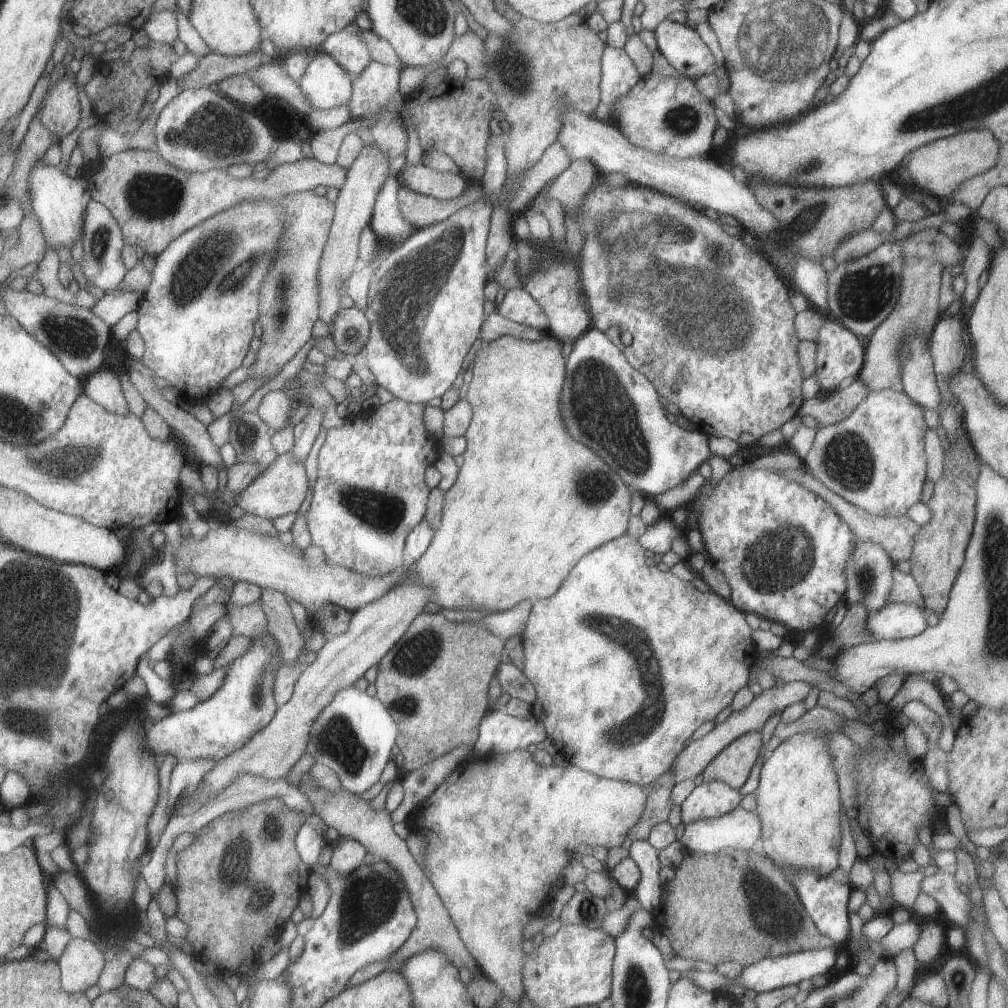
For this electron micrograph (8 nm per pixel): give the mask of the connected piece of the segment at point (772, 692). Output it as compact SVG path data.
M793 681L784 683L783 686L774 686L772 689L764 689L760 694L756 695L755 700L746 706L742 711L732 712L728 719L716 726L709 734L706 734L702 739L693 741L683 752L676 758L673 766L668 771L672 771L675 775L675 780L681 782L687 779L695 779L703 773L706 766L718 755L722 750L726 749L729 743L732 743L736 738L743 736L751 731L761 731L766 721L775 713L784 711L788 706L804 701L809 695L812 687L809 683L803 681Z

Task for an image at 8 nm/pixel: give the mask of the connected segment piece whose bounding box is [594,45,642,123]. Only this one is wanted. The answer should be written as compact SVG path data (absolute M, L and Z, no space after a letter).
M609 45L601 59L601 70L601 100L594 117L604 123L613 123L616 100L626 97L642 77L623 49Z

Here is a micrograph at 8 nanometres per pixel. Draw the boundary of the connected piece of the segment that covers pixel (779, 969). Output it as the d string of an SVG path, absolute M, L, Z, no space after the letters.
M834 944L824 949L807 949L798 953L760 960L758 963L746 966L743 974L733 980L734 985L729 990L722 990L722 992L731 994L739 1000L747 989L757 993L766 993L781 987L798 985L802 980L812 979L814 976L830 974L837 964L839 948L840 946Z

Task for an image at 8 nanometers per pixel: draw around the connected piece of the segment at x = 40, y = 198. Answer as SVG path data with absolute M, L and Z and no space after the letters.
M39 159L29 173L29 190L31 193L31 208L40 222L45 242L48 249L56 249L58 246L71 248L78 240L82 240L83 223L85 222L85 211L91 202L90 182L85 177L70 177L58 167L45 164Z

